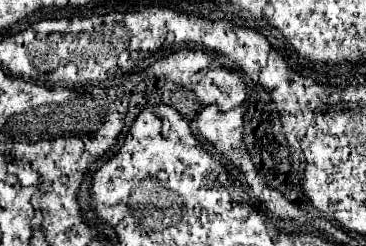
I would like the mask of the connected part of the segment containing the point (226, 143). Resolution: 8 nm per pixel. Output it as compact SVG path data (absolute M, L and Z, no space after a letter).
M206 106L198 116L198 134L206 138L218 152L222 152L226 160L248 174L248 178L258 178L256 166L252 164L242 138L244 110L244 106L238 106L222 112L216 106Z

